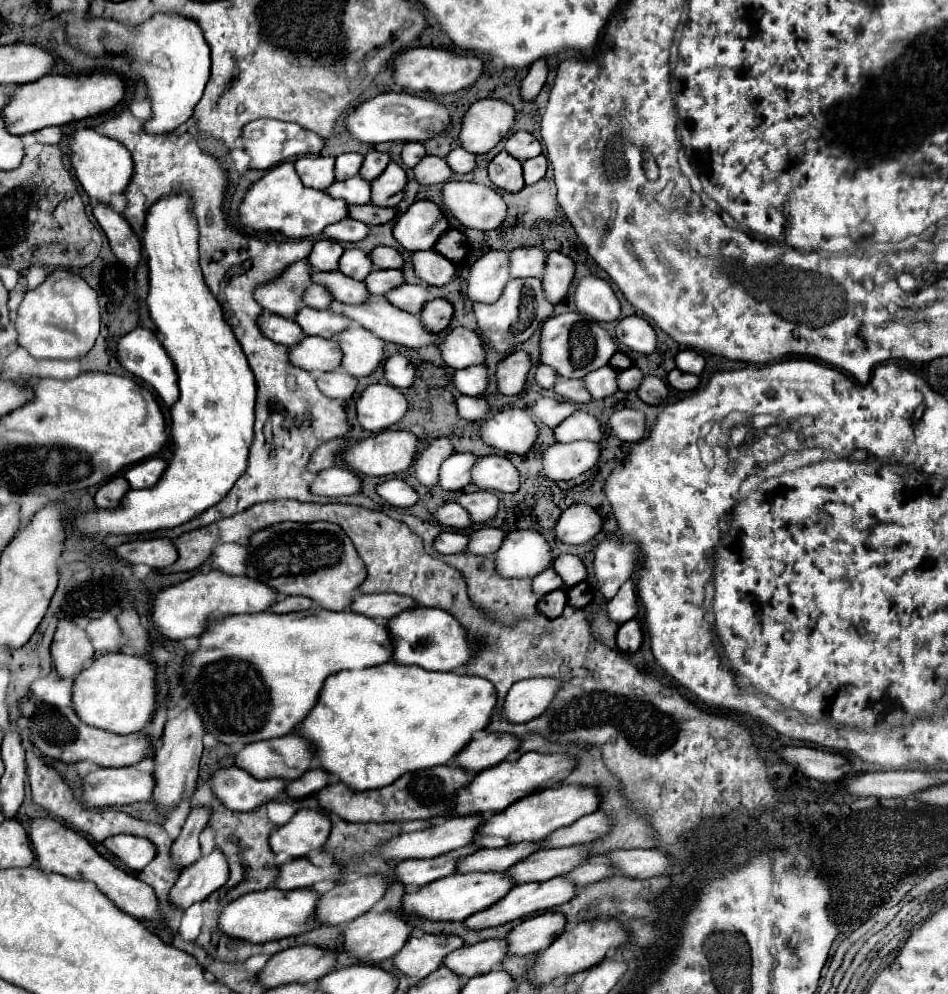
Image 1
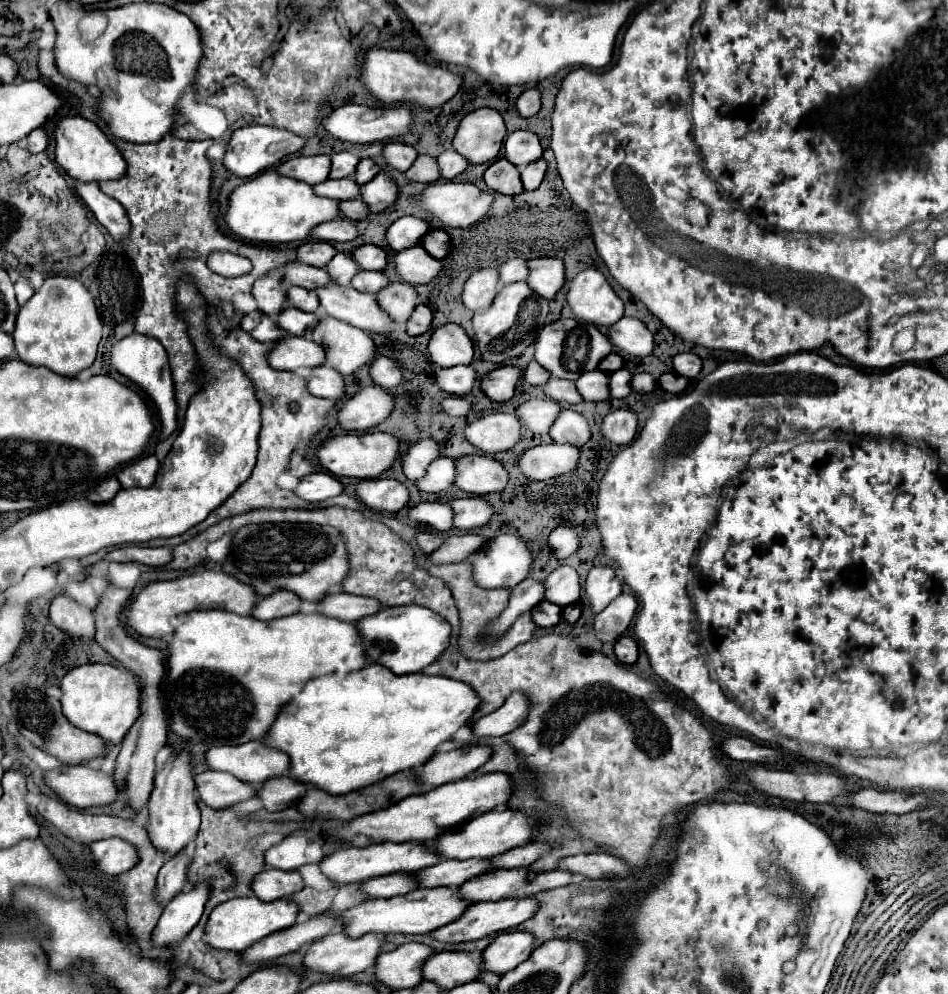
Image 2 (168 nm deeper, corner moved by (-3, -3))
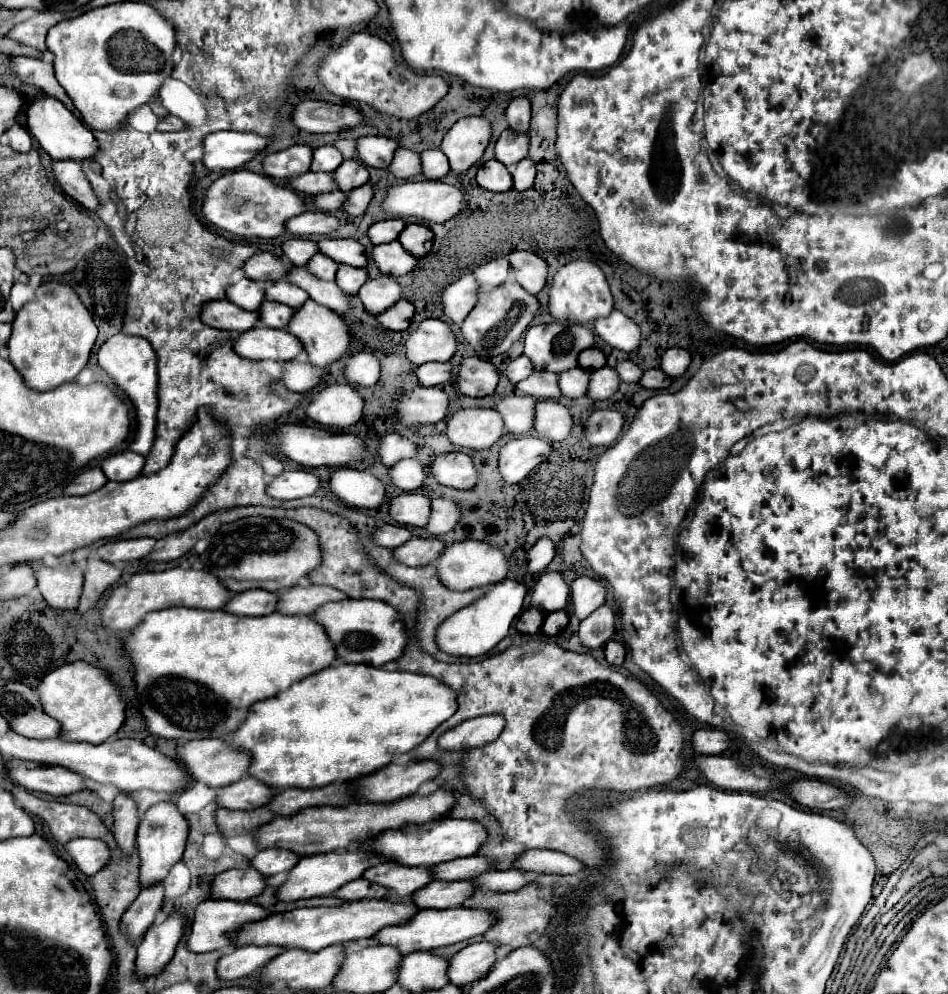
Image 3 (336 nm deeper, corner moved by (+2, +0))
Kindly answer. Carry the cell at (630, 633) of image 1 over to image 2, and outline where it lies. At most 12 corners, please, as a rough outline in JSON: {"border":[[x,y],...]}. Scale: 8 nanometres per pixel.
{"border":[[630,636],[614,644],[614,652],[622,664],[634,664],[638,644]]}

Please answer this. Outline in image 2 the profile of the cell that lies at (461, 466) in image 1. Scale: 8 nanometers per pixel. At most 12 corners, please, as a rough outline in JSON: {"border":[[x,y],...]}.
{"border":[[440,456],[416,480],[422,492],[452,486],[454,460]]}

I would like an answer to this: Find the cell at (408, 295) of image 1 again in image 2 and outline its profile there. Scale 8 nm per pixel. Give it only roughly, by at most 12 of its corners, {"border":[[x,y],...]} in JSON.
{"border":[[392,282],[376,294],[380,308],[406,324],[420,304],[416,290],[406,282]]}

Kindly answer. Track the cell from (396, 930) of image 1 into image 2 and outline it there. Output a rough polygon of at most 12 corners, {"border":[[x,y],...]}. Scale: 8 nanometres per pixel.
{"border":[[334,932],[308,946],[304,966],[350,978],[374,966],[382,938]]}

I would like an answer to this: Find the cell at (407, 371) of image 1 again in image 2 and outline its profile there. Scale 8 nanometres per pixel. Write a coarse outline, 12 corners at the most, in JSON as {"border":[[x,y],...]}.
{"border":[[380,356],[370,364],[370,378],[382,388],[402,382],[394,360]]}

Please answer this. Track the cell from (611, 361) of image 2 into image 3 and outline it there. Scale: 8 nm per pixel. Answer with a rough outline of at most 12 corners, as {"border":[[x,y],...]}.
{"border":[[597,347],[579,355],[579,365],[587,371],[605,367],[605,355]]}

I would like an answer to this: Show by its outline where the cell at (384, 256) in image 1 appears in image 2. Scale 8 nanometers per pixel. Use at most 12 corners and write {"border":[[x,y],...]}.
{"border":[[374,244],[352,248],[362,270],[384,270],[386,252]]}

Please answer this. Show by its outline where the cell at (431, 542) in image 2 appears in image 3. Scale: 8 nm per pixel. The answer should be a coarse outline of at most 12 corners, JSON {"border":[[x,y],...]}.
{"border":[[381,523],[373,533],[375,543],[389,549],[407,543],[409,529]]}

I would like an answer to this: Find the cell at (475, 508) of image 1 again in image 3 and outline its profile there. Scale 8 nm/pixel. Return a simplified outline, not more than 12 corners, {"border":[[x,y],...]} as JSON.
{"border":[[433,499],[425,529],[433,537],[457,525],[461,509],[451,499]]}

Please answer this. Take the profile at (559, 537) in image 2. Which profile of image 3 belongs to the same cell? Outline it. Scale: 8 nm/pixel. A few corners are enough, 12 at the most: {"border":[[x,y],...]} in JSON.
{"border":[[541,537],[529,551],[529,571],[543,571],[555,557],[555,543]]}

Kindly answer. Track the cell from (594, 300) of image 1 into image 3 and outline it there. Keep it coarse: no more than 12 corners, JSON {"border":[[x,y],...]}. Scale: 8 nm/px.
{"border":[[563,265],[549,289],[549,313],[589,323],[613,311],[603,271]]}

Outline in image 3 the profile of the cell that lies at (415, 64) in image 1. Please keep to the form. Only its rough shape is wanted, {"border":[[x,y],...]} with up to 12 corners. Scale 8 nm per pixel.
{"border":[[353,33],[321,61],[325,89],[399,119],[429,111],[443,77]]}

